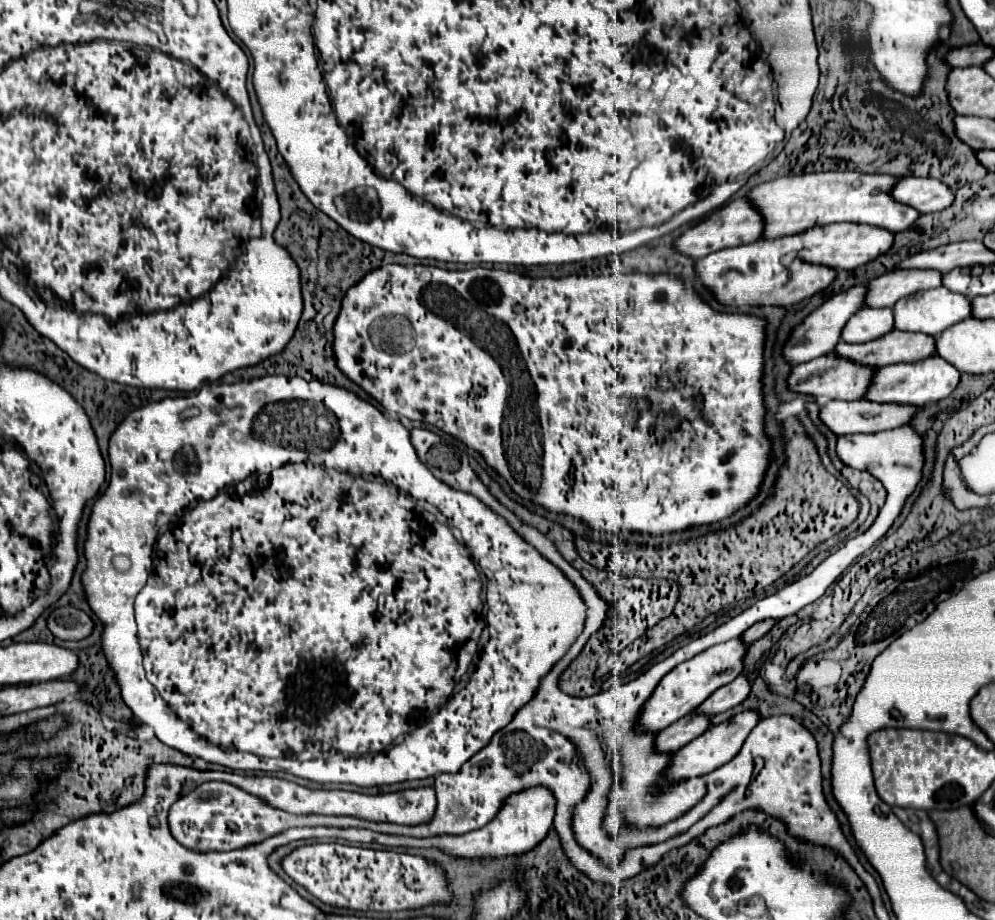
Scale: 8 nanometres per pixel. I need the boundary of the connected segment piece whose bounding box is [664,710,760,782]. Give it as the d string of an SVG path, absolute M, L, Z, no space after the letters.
M744 710L744 712L738 712L736 716L732 716L730 720L718 724L718 726L710 726L702 736L698 736L696 740L692 740L690 744L680 748L672 756L672 764L670 764L670 768L664 774L664 782L678 782L678 780L684 780L684 778L702 776L702 774L708 774L708 772L716 770L718 766L730 762L740 752L746 736L758 724L758 720L760 720L760 714Z

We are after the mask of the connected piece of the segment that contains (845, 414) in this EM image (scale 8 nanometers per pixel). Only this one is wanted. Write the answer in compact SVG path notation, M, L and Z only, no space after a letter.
M866 398L842 402L828 400L820 408L822 422L836 432L854 434L854 432L878 432L904 426L920 412L920 406L914 404L878 404Z

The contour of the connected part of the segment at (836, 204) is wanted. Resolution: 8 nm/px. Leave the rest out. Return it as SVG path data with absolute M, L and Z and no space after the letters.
M814 172L802 176L784 176L760 184L748 192L748 198L762 210L766 218L764 238L788 236L804 232L812 226L832 222L862 222L888 228L890 232L904 232L922 216L916 208L898 202L892 196L898 176L862 174L862 172Z

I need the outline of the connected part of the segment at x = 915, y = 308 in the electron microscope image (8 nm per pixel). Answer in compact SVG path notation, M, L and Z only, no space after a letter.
M934 288L934 290L922 290L908 298L902 298L894 304L894 326L898 330L908 332L924 332L930 336L942 334L948 326L962 322L972 316L972 302L968 296L960 292L948 292L948 288Z

